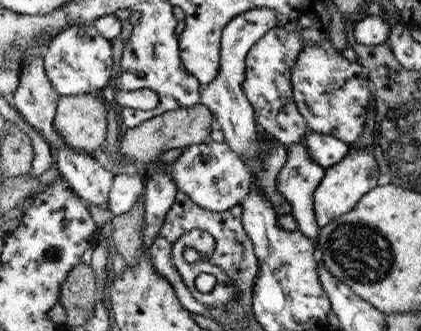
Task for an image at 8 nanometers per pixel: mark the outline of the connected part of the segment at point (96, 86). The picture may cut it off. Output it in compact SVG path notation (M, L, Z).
M94 24L71 25L59 33L43 52L44 69L53 89L60 96L74 96L83 93L101 93L111 78L113 59L111 41L99 34Z

